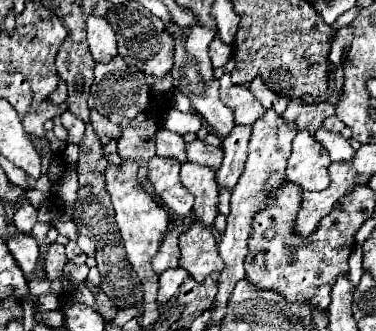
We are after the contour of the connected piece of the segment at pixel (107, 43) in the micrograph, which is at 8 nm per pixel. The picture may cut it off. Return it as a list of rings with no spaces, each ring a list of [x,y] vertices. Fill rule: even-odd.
[[[100,16],[86,18],[86,40],[96,62],[108,62],[116,54],[116,38],[110,24]]]

